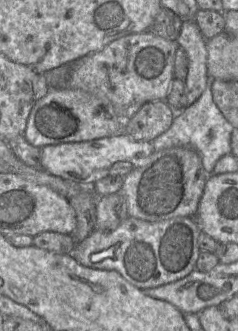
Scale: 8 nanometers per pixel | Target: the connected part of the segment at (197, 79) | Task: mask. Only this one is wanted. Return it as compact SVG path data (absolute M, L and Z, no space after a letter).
M184 20L180 34L175 40L188 59L185 79L185 107L193 104L207 86L207 46L194 20Z

